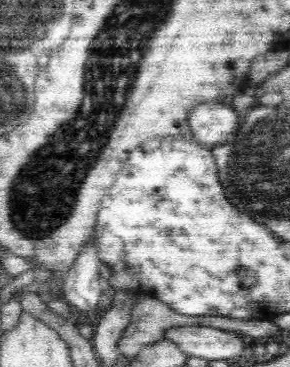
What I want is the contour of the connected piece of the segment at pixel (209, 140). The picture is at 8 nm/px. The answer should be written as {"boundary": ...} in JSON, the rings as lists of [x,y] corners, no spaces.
{"boundary":[[[203,103],[190,114],[193,140],[207,147],[224,145],[226,136],[237,130],[239,117],[233,106]]]}

